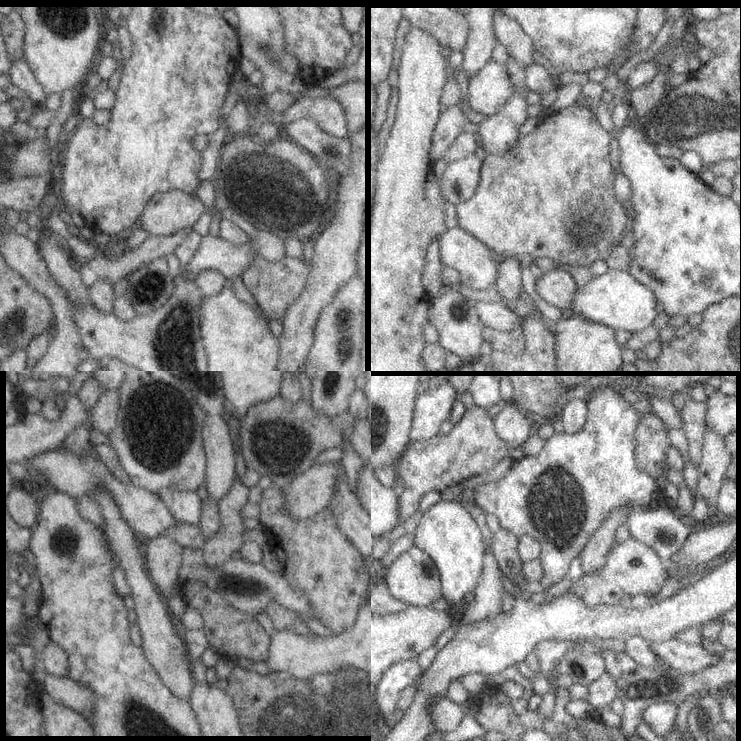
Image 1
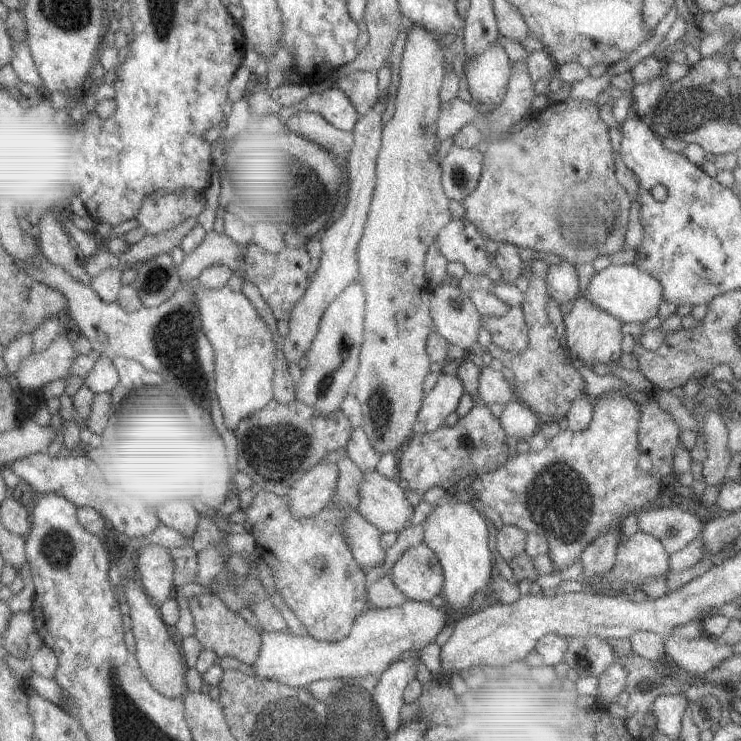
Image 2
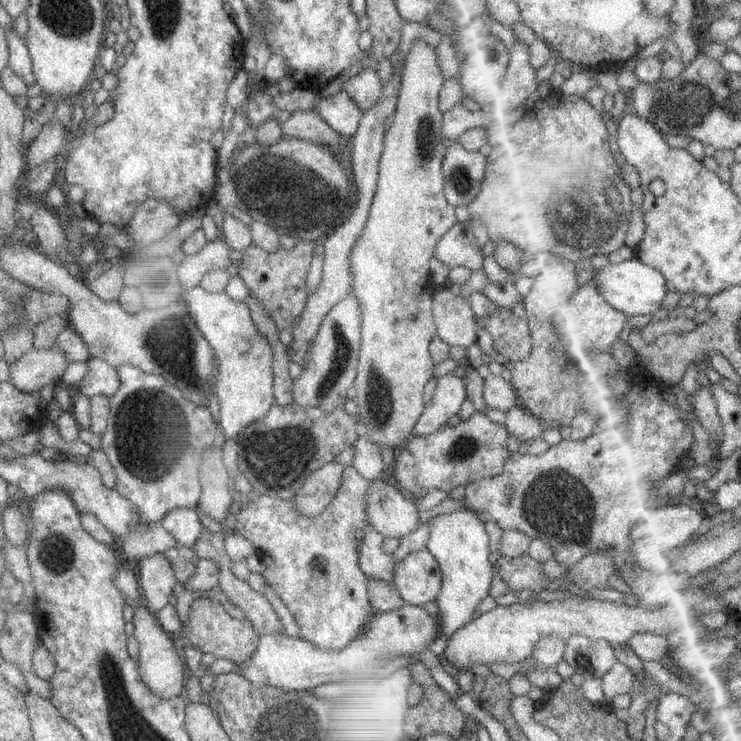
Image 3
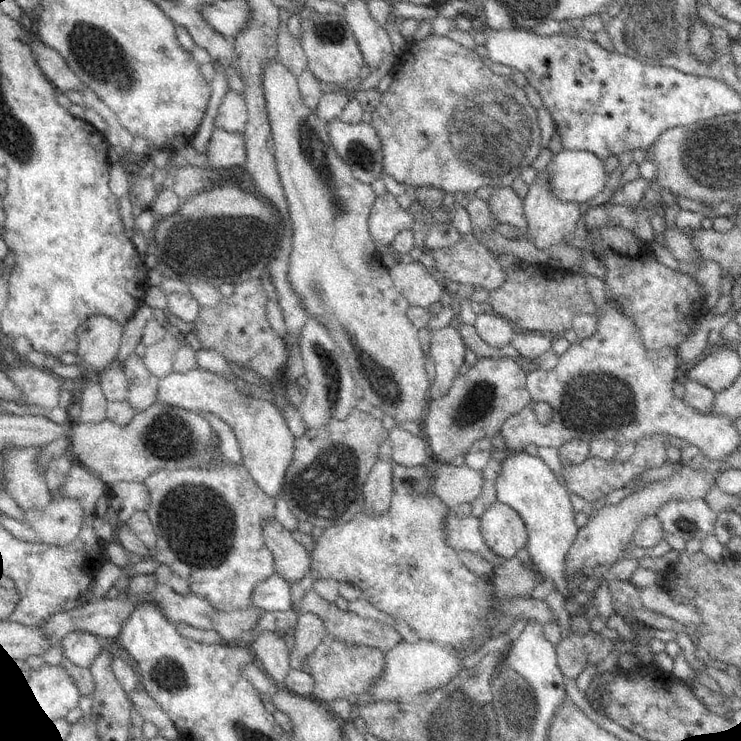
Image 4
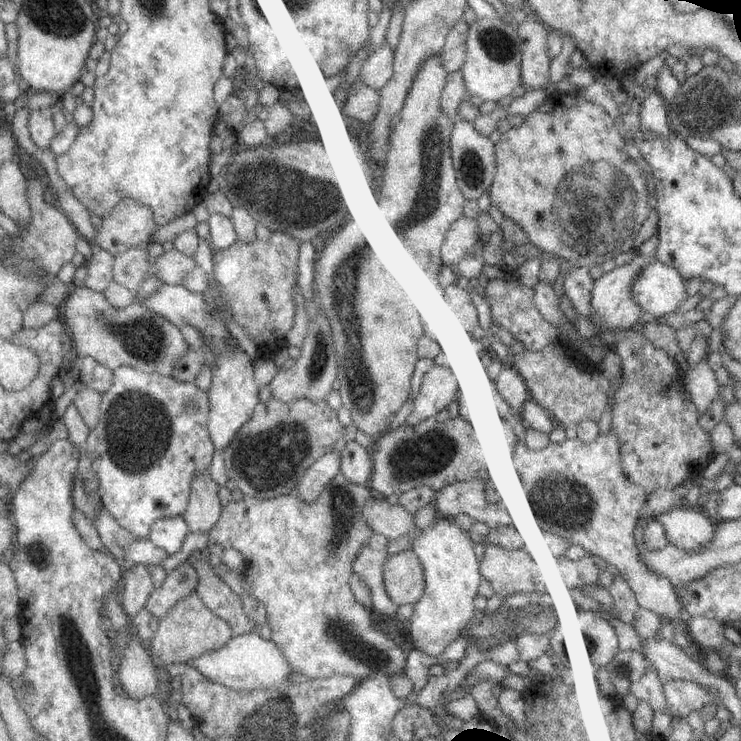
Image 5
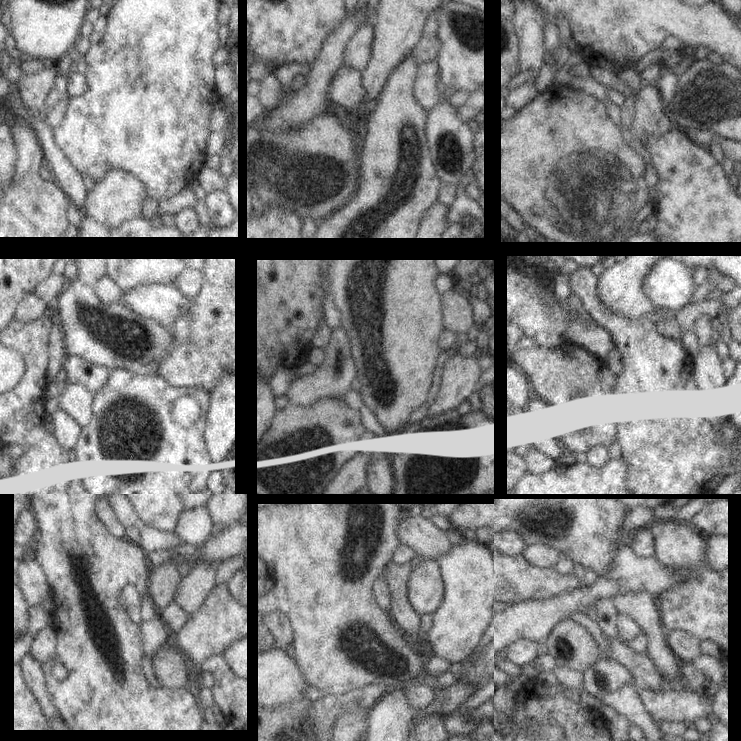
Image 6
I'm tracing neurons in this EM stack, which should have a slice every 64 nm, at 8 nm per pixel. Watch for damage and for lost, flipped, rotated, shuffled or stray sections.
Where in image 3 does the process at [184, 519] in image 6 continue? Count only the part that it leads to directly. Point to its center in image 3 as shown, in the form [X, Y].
[184, 524]

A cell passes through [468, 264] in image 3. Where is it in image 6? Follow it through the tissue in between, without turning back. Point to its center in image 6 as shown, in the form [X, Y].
[433, 223]

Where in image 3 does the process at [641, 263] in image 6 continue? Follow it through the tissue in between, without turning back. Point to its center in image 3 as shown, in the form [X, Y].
[589, 326]

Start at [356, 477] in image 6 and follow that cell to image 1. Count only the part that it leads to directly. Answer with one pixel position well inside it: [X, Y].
[311, 492]

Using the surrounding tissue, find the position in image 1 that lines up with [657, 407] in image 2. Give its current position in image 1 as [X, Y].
[651, 412]

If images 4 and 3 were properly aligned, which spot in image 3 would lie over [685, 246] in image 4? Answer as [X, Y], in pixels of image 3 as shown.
[705, 398]

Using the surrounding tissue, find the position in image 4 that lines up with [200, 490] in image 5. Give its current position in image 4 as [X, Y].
[280, 546]

